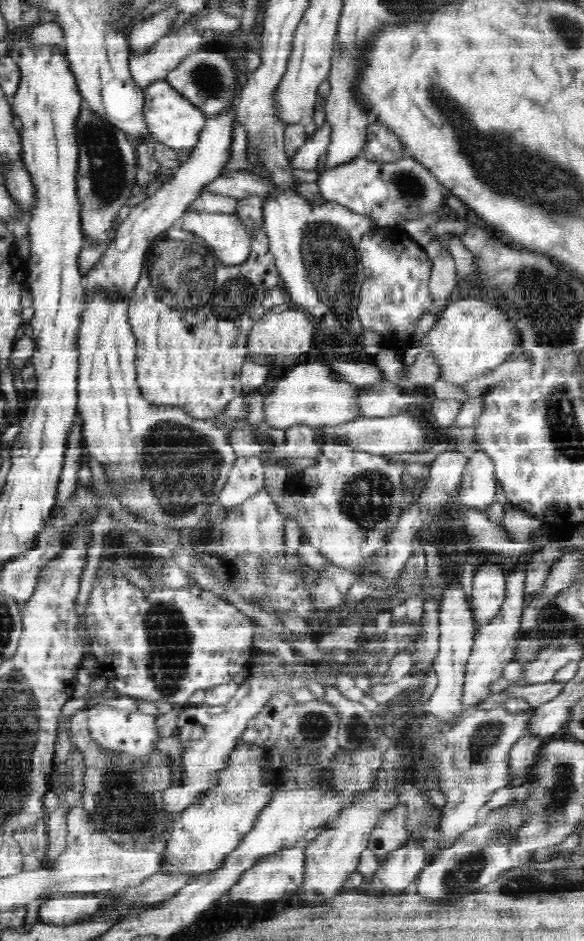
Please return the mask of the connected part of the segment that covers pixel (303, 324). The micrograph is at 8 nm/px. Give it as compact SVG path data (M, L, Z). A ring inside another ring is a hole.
M295 307L274 313L267 311L249 328L246 341L245 358L249 358L254 364L267 366L270 369L285 369L289 365L295 365L313 348L316 339L316 330L311 318Z

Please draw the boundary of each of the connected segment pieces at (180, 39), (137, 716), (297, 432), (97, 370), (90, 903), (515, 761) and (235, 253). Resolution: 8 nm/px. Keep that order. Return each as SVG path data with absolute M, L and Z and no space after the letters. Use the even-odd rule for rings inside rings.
M189 26L180 28L170 36L164 35L148 54L130 58L129 70L134 83L145 90L151 83L167 79L170 70L202 46L203 39Z
M90 703L85 708L85 711L89 719L88 727L90 727L92 737L100 745L104 745L104 747L112 750L136 755L138 762L134 762L133 764L144 764L144 762L141 762L141 758L152 753L154 748L151 742L158 736L158 730L155 727L155 717L152 714L144 714L138 711L134 713L122 713L112 707L93 703Z
M292 425L286 429L286 441L279 447L270 449L270 458L274 460L288 457L316 458L321 452L321 444L314 439L308 425Z
M103 298L85 300L88 310L80 324L77 410L84 419L87 454L104 468L126 516L140 524L154 524L156 528L194 529L209 516L212 504L218 502L230 510L264 489L262 459L237 456L230 433L188 413L182 405L156 403L144 397L137 380L136 341L127 323L127 300L114 304Z
M59 893L42 900L38 917L50 923L71 923L80 915L91 913L101 903L100 894Z
M524 735L517 738L516 742L512 744L510 750L507 752L505 766L507 777L504 790L509 787L521 786L527 782L526 770L535 761L533 756L543 740L544 738L534 738L533 736Z
M188 210L180 224L204 238L212 245L215 255L227 265L237 265L248 260L252 252L248 227L234 212L207 212Z

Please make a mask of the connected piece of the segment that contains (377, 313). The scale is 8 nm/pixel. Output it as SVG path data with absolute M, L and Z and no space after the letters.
M396 223L363 232L359 251L365 276L358 306L362 326L378 334L384 349L396 352L396 358L403 360L406 350L414 344L414 334L420 330L420 320L432 316L436 321L442 312L430 293L433 262L426 248L413 240L404 226Z

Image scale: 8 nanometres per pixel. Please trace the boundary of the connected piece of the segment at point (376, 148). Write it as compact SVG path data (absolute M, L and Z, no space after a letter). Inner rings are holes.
M372 120L362 154L370 160L392 162L405 156L406 147L404 140L392 128L380 120Z

